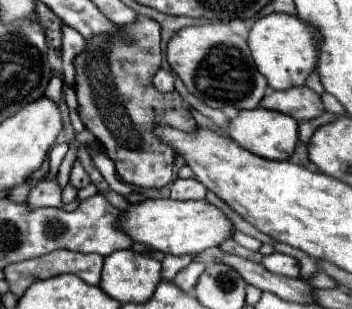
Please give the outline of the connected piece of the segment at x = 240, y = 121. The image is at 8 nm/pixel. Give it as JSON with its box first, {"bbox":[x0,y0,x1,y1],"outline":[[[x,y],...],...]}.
{"bbox":[229,108,299,160],"outline":[[[253,108],[253,110],[241,110],[231,122],[229,122],[229,136],[249,152],[269,158],[269,160],[289,160],[295,152],[295,146],[299,142],[299,124],[295,118],[289,118],[289,114],[281,114],[277,110],[265,110],[265,108]]]}

